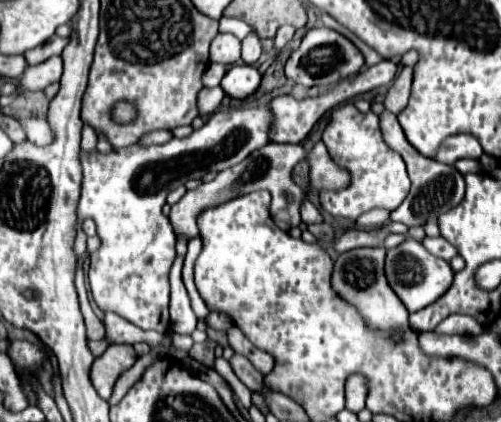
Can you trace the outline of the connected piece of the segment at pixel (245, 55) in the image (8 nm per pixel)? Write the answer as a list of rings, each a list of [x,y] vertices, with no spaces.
[[[251,35],[249,39],[243,39],[243,53],[241,53],[241,59],[247,63],[247,65],[253,65],[261,55],[261,43],[259,43],[259,37]]]

